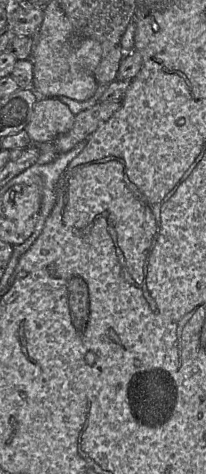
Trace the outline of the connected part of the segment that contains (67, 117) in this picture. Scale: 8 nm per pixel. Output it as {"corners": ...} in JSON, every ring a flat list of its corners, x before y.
{"corners":[[41,99,34,104,30,121,24,129,32,141,31,144,49,143,68,132,74,120,75,115,60,100]]}

